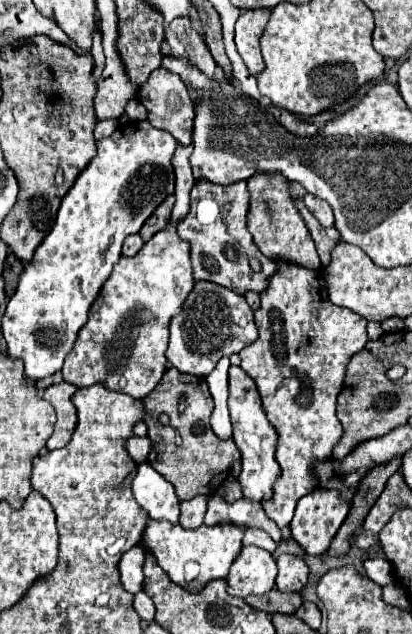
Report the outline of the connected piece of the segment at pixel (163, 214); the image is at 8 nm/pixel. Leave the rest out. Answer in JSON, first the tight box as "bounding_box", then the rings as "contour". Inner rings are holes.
{"bounding_box":[139,196,175,242],"contour":[[[167,196],[167,198],[163,200],[163,204],[157,206],[155,214],[151,214],[151,218],[143,224],[139,236],[141,236],[145,242],[147,242],[153,234],[157,234],[159,230],[163,230],[163,228],[169,224],[171,210],[173,210],[173,202],[175,202],[175,198],[173,198],[173,196]]]}

